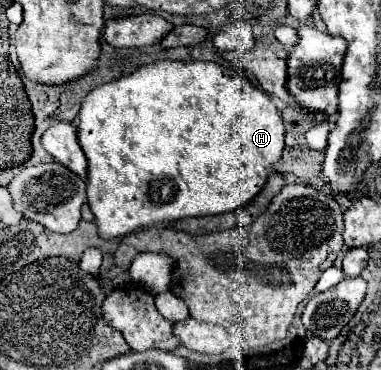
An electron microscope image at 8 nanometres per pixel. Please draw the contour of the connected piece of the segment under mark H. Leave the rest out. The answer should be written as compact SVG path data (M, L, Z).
M160 60L148 66L142 66L134 70L128 76L122 76L114 82L102 84L96 90L92 90L84 102L82 110L78 114L78 140L80 146L88 158L88 204L96 216L96 226L98 234L104 240L114 240L120 236L126 236L138 228L150 226L150 224L160 224L160 222L172 222L172 220L182 220L190 216L210 216L210 214L224 214L232 212L244 204L248 204L262 188L264 182L268 180L268 174L272 166L282 158L282 148L284 148L284 136L286 136L286 126L284 120L270 100L270 96L250 84L246 76L242 76L236 70L224 68L216 62L205 61L173 61Z

